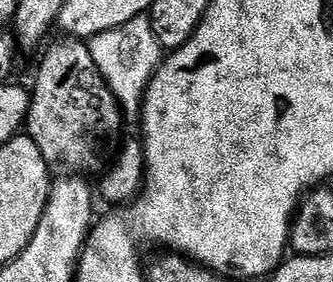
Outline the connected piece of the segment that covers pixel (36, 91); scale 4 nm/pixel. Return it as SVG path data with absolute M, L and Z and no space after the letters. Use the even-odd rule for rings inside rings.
M61 38L58 44L51 44L44 49L45 57L37 68L37 81L31 84L27 134L39 146L50 166L58 164L69 174L100 173L106 167L105 144L101 140L89 140L89 135L112 122L115 113L113 92L105 80L99 79L95 58L91 58L86 41ZM96 92L101 99L98 112L97 104L92 100Z

